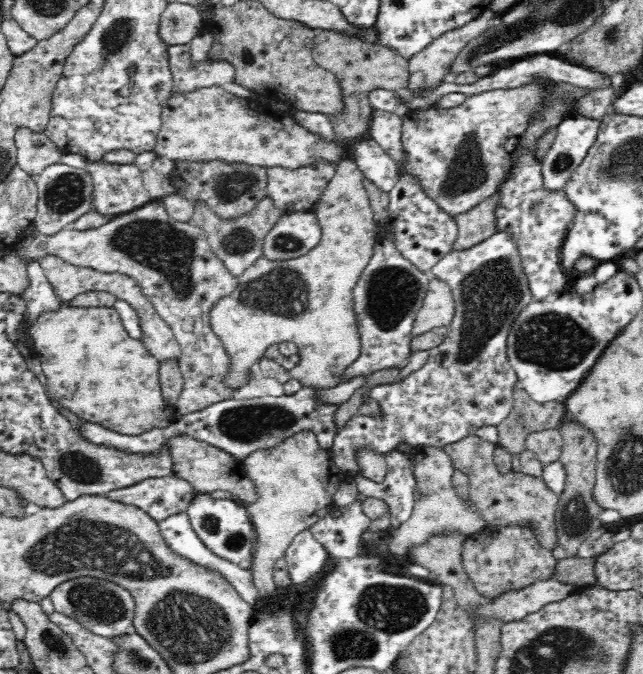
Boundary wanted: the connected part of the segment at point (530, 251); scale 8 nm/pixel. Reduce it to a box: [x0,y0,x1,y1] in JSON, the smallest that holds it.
[496,148,577,301]

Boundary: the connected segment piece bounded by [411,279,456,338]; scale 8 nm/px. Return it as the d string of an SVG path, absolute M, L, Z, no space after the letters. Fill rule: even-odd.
M434 279L428 286L423 306L414 321L411 336L416 338L438 326L452 324L455 316L455 301L451 288L444 282Z

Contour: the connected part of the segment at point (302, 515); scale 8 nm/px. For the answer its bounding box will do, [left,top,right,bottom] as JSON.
[242,429,355,595]

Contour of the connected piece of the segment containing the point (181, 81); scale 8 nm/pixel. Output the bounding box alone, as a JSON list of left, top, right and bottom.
[169,44,260,99]

